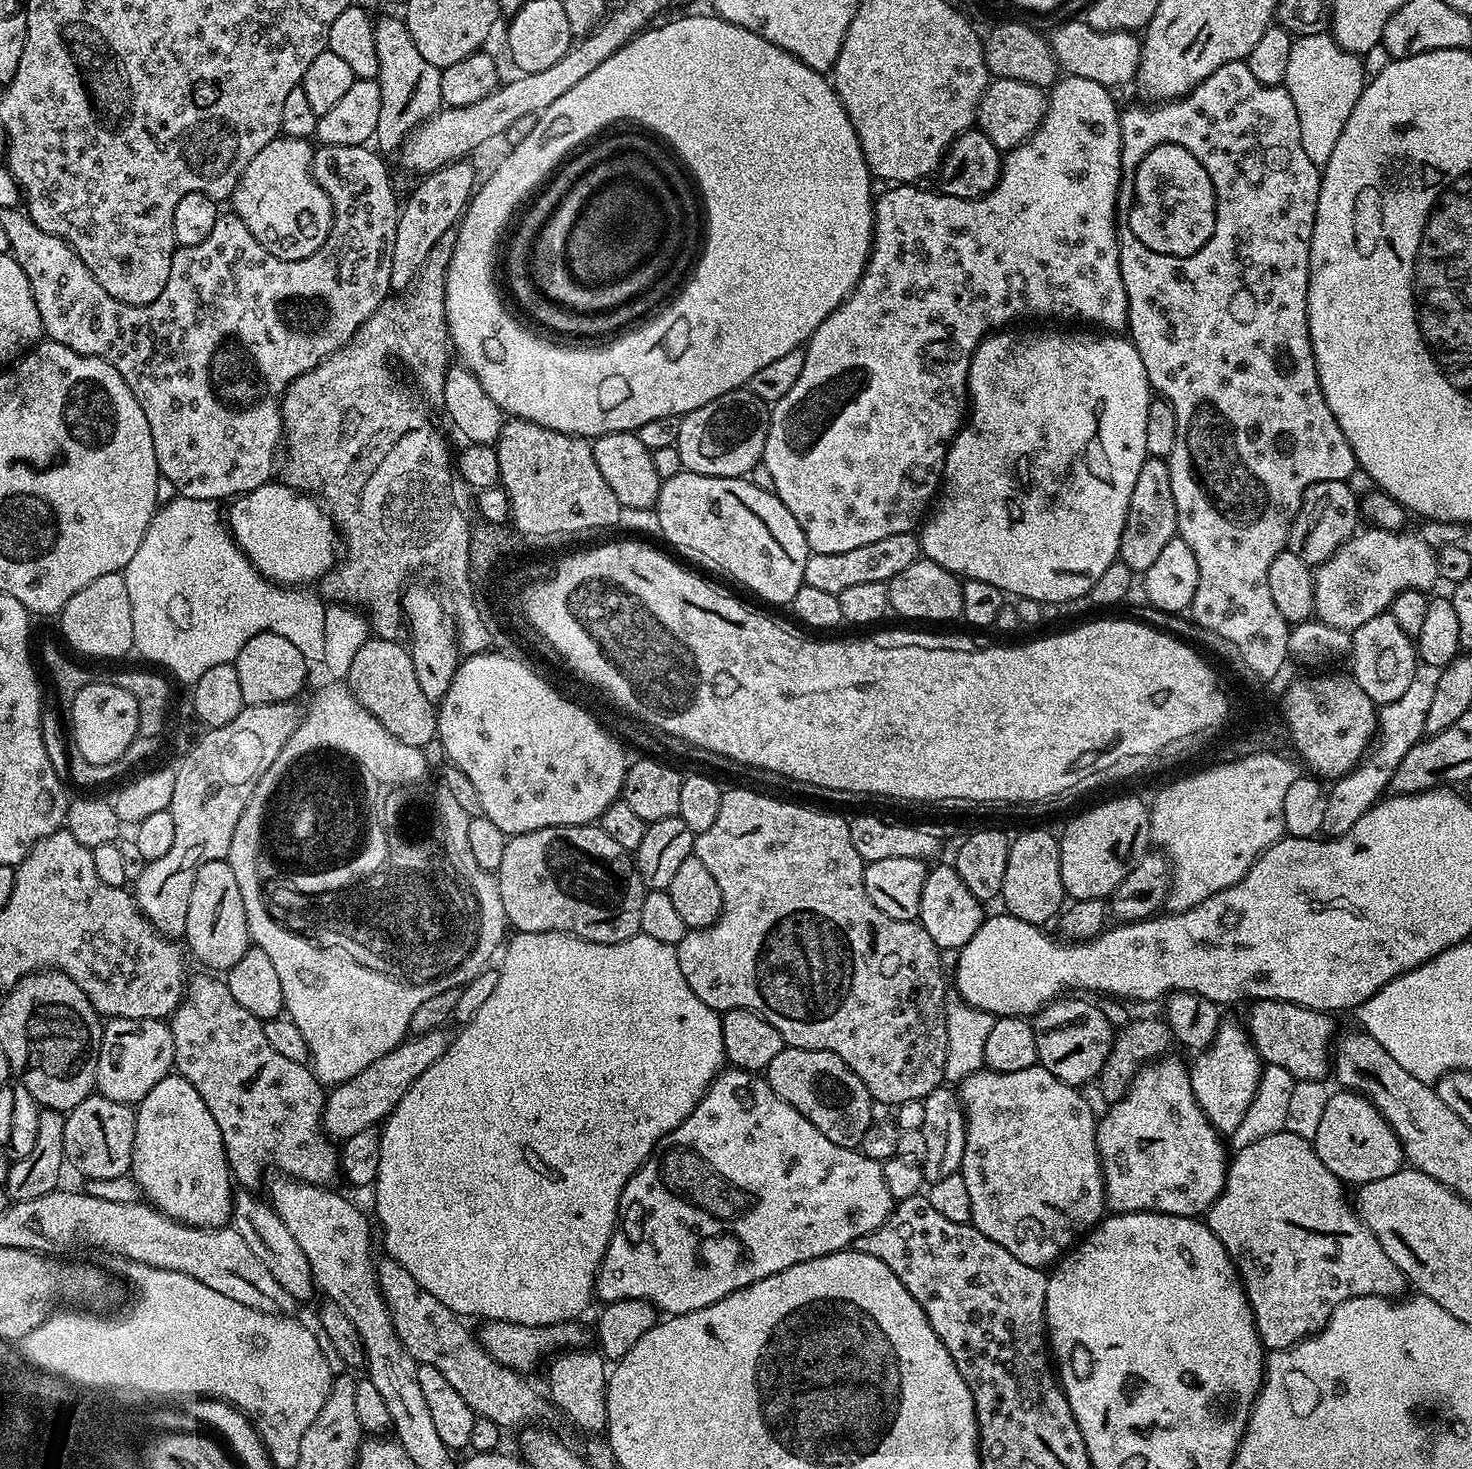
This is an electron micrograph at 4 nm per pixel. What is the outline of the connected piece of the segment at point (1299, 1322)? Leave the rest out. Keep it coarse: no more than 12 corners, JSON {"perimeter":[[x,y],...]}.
{"perimeter":[[1313,1141],[1231,1157],[1206,1223],[1265,1349],[1402,1270]]}

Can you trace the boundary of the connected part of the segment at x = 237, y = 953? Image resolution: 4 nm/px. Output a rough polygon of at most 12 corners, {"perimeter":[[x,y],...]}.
{"perimeter":[[227,859],[194,874],[183,939],[227,973],[250,947]]}

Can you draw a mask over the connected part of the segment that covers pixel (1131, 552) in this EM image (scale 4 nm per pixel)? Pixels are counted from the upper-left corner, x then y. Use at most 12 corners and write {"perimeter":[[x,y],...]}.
{"perimeter":[[1167,459],[1138,470],[1118,559],[1133,574],[1177,539]]}

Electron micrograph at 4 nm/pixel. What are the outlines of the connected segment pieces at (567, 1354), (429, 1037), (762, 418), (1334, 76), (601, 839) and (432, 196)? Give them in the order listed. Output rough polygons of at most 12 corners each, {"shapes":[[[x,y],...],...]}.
{"shapes":[[[599,1351],[551,1357],[548,1392],[584,1432],[608,1427]],[[444,1028],[401,1040],[327,1093],[333,1141],[375,1129],[448,1048]],[[743,387],[679,417],[684,471],[747,477],[769,405]],[[1331,35],[1297,36],[1283,88],[1323,166],[1366,83]],[[595,823],[507,837],[516,932],[640,932],[633,853]],[[467,159],[427,173],[403,201],[390,266],[411,289],[478,184]]]}

